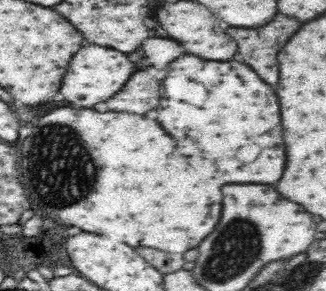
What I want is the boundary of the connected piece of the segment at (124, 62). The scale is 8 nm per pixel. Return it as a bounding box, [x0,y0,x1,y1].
[60,44,136,108]

